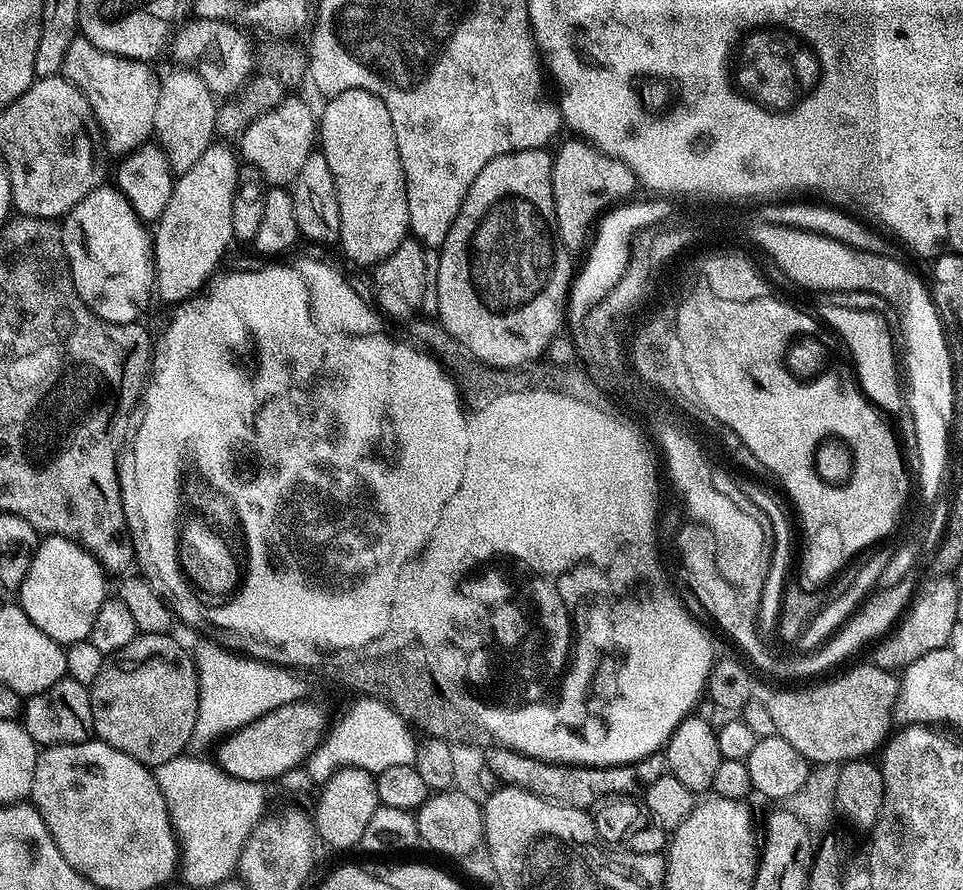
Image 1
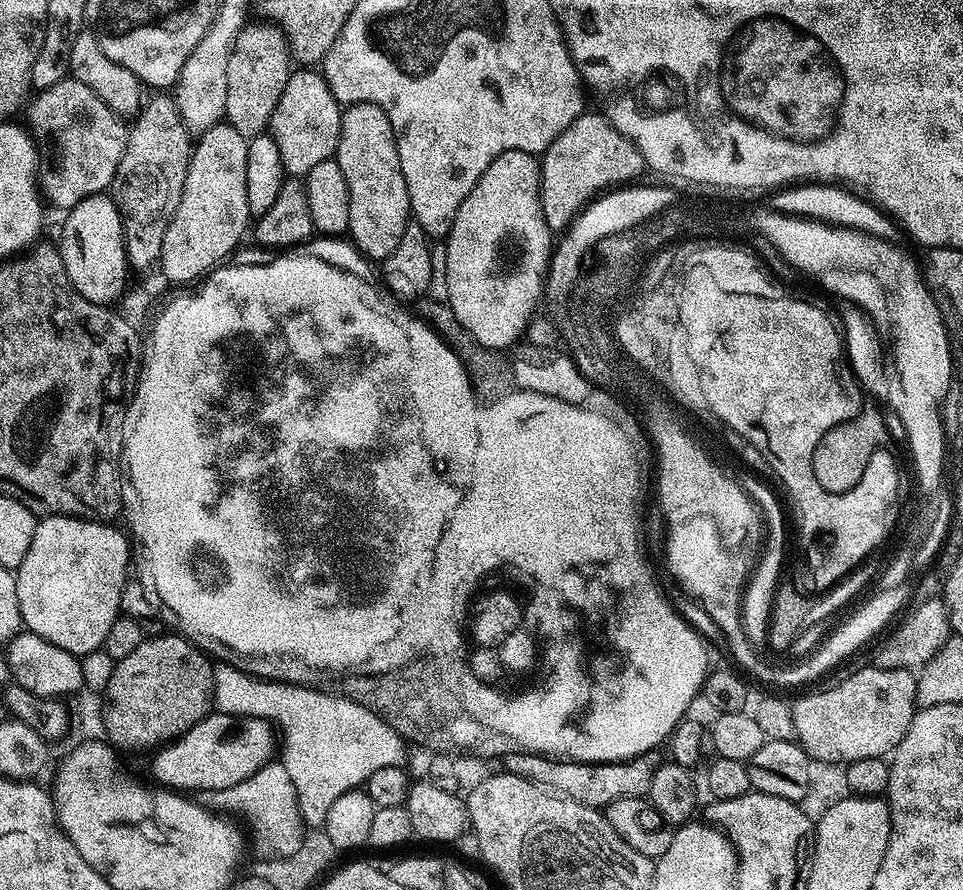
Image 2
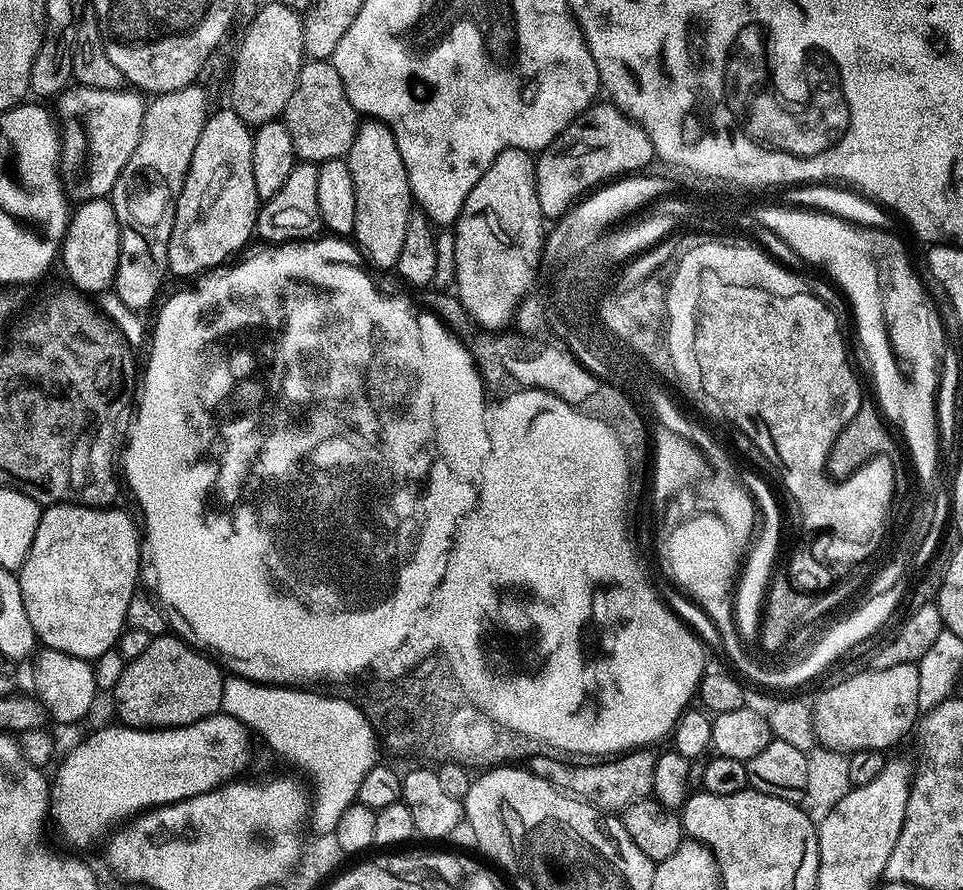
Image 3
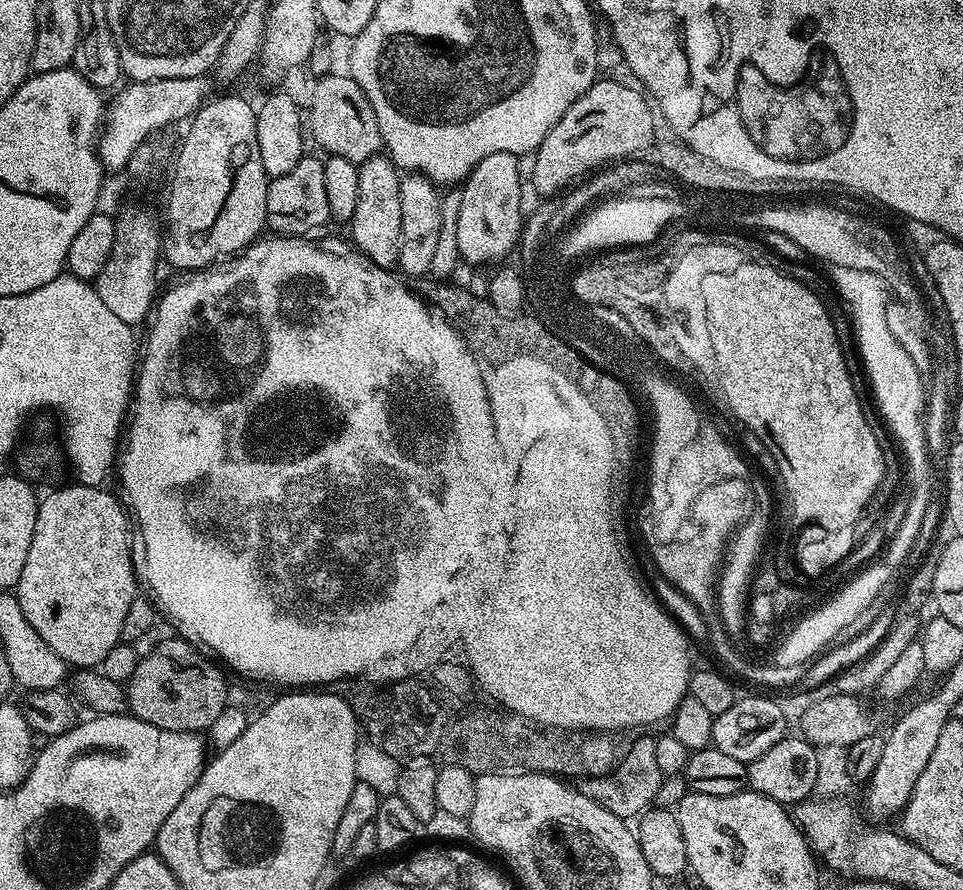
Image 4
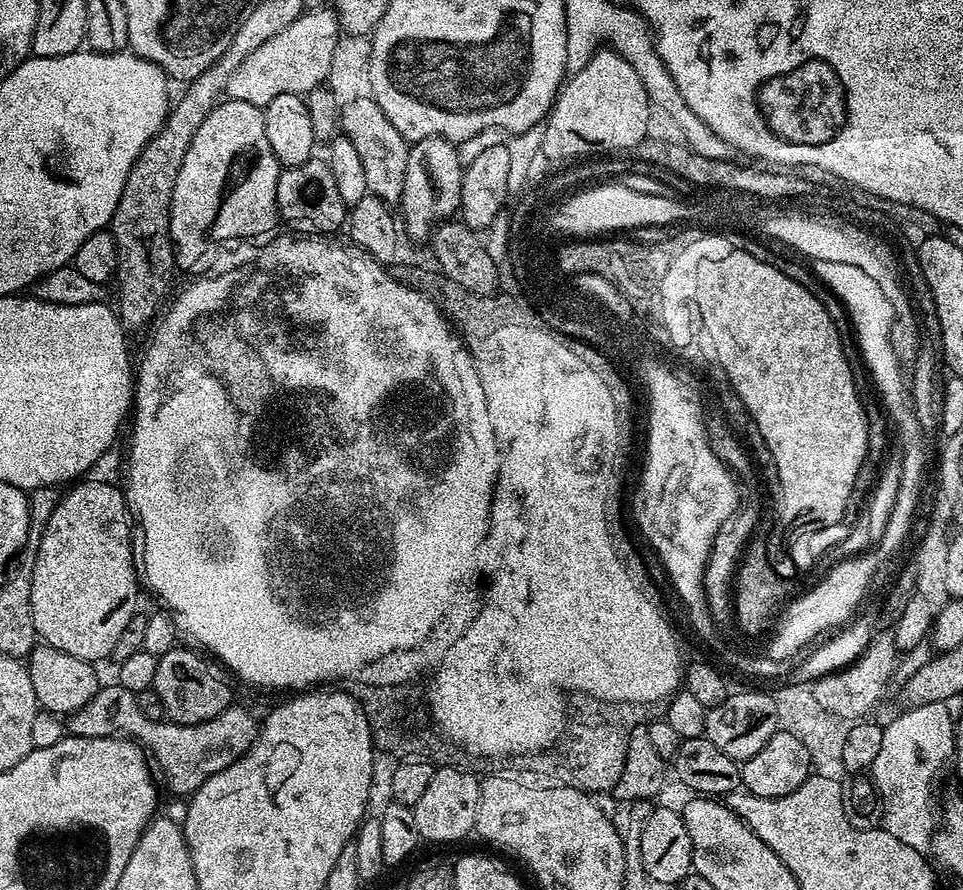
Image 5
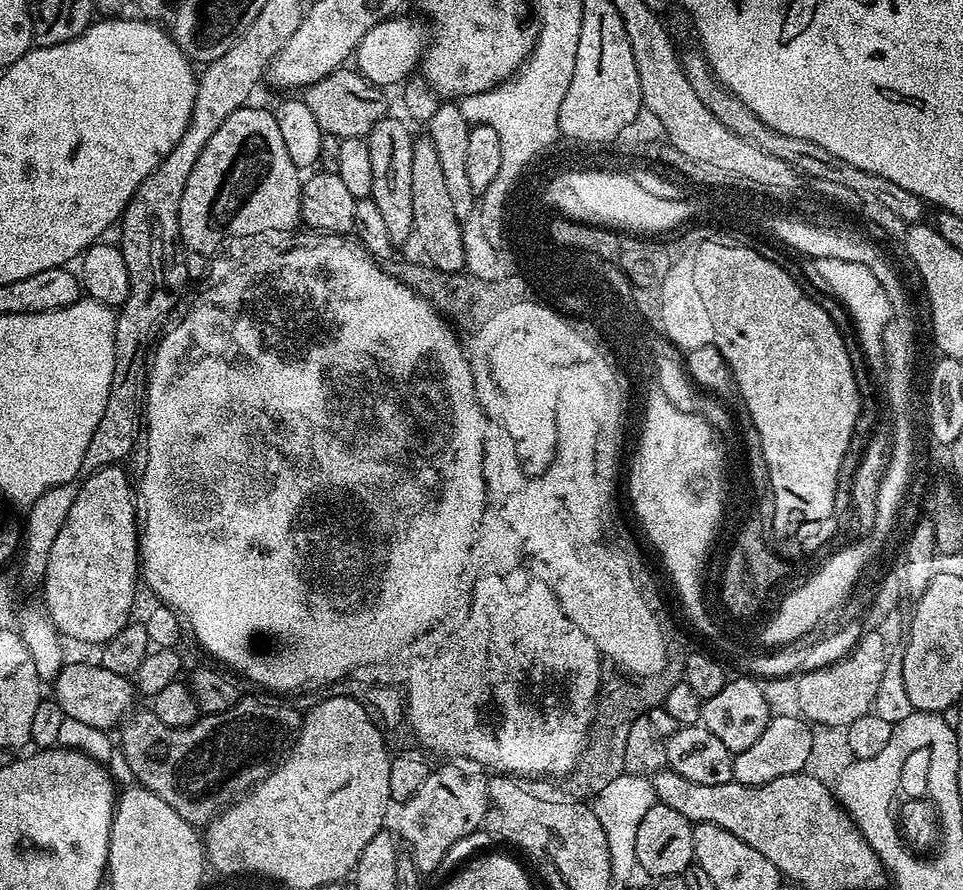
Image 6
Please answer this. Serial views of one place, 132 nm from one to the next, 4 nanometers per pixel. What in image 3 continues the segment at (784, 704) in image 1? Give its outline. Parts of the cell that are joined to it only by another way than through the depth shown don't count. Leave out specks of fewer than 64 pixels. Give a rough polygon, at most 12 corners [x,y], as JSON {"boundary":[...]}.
{"boundary":[[916,664],[869,667],[814,700],[818,740],[888,750],[917,727]]}

